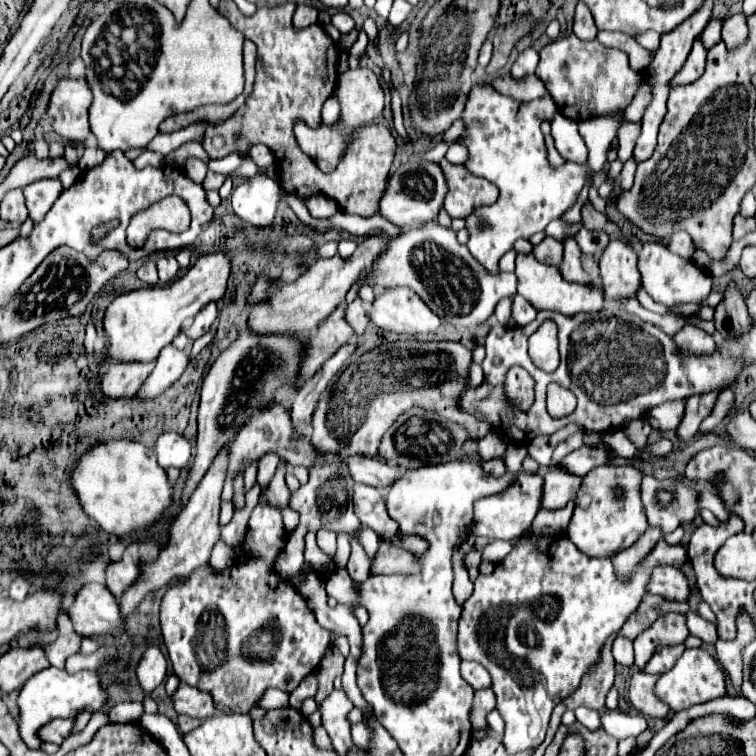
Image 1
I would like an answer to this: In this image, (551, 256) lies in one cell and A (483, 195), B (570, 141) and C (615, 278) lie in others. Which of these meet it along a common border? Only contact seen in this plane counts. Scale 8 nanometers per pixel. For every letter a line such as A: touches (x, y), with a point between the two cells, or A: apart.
A: apart
B: apart
C: apart

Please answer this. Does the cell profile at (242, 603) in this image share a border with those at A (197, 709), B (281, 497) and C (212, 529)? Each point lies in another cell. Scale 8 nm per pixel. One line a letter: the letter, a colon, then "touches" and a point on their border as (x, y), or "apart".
A: touches (203, 690)
B: touches (271, 506)
C: touches (190, 573)

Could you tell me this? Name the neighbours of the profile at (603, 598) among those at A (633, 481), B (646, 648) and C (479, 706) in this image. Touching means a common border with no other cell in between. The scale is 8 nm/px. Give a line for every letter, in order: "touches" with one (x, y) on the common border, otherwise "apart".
A: touches (584, 551)
B: apart
C: touches (495, 697)

